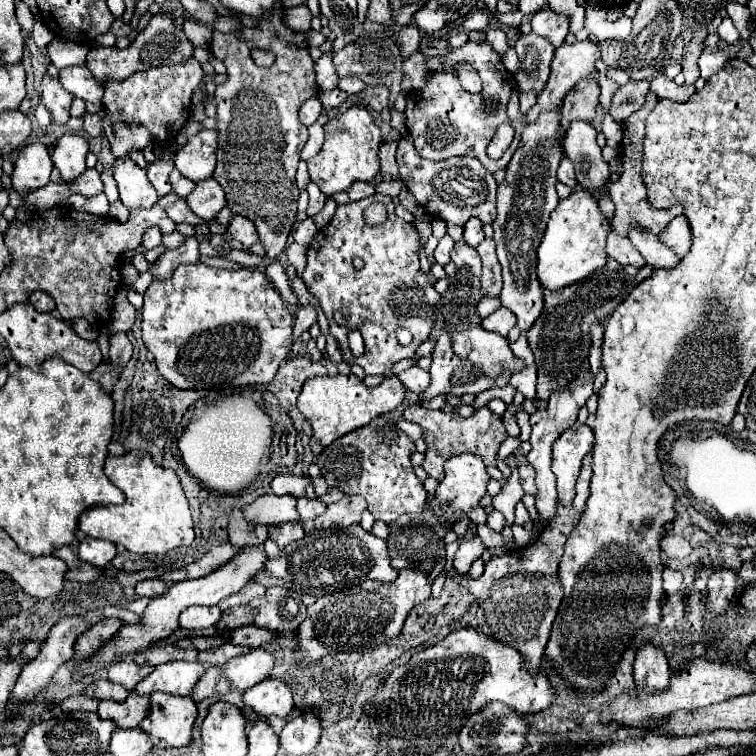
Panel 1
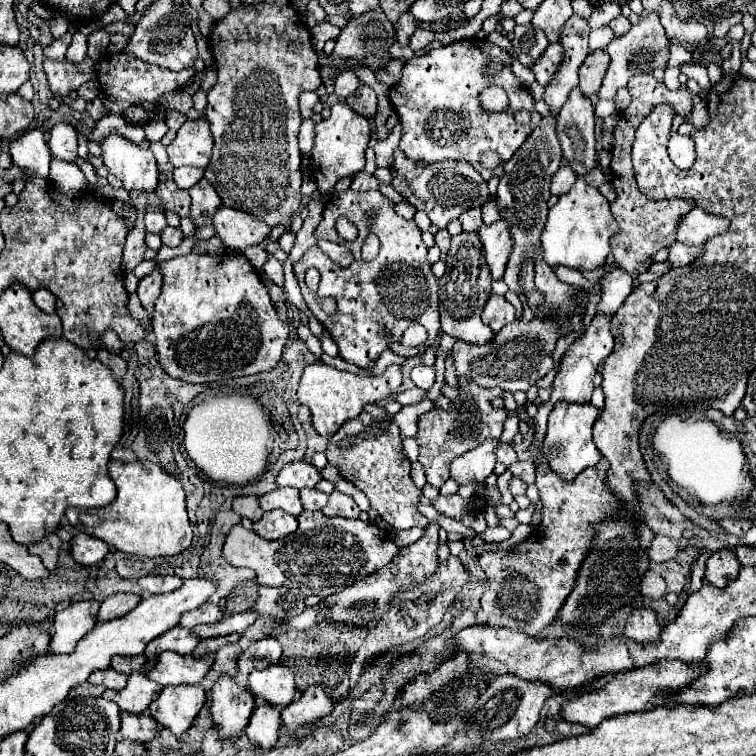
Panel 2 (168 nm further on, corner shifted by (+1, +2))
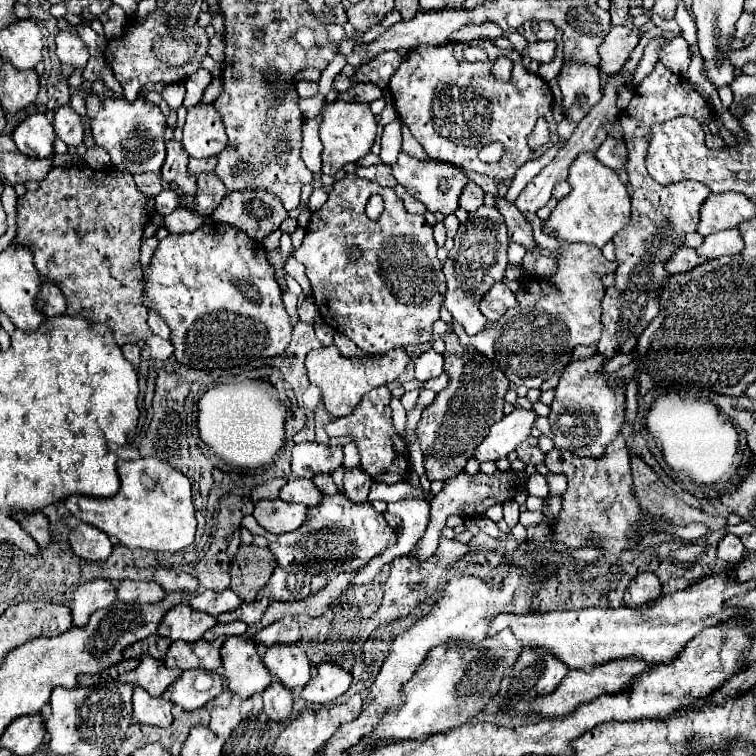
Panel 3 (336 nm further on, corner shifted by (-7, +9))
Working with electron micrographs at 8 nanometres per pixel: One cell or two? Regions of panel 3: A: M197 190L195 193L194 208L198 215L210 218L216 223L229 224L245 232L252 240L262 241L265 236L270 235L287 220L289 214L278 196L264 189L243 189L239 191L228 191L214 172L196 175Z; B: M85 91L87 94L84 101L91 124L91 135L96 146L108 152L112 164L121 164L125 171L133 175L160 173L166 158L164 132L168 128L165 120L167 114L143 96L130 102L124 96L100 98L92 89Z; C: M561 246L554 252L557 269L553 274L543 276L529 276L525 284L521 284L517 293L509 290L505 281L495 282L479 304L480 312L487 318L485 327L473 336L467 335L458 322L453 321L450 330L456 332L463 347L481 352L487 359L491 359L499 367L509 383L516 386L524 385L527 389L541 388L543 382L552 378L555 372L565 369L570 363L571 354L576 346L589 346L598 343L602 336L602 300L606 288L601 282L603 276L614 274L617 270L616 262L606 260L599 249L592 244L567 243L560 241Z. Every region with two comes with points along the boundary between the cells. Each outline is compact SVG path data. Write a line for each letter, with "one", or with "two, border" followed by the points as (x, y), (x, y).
A: two, border (228, 191), (218, 204), (209, 217)
B: one
C: two, border (516, 294), (516, 303), (512, 307), (494, 321), (487, 321)

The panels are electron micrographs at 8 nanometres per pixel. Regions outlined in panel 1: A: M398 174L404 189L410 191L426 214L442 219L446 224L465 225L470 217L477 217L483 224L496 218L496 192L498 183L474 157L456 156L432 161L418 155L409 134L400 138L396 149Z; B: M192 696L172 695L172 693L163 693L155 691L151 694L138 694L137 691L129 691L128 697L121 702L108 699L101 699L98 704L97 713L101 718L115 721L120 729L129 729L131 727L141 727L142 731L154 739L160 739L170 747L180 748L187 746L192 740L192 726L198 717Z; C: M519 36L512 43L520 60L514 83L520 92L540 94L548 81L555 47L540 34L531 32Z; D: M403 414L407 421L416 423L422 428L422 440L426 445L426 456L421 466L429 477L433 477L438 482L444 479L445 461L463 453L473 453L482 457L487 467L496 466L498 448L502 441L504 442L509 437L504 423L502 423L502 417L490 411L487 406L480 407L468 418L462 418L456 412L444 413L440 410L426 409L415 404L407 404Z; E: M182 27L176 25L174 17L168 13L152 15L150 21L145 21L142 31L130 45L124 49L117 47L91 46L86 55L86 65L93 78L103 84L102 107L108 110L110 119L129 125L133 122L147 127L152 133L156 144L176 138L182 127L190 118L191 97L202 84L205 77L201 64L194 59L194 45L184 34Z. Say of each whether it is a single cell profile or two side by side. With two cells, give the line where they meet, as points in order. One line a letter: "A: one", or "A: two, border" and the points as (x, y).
A: one
B: two, border (151, 694), (148, 701), (148, 712), (139, 722), (139, 726)
C: one
D: one
E: two, border (192, 57), (179, 64), (165, 64), (137, 70), (127, 77), (108, 80), (103, 84)

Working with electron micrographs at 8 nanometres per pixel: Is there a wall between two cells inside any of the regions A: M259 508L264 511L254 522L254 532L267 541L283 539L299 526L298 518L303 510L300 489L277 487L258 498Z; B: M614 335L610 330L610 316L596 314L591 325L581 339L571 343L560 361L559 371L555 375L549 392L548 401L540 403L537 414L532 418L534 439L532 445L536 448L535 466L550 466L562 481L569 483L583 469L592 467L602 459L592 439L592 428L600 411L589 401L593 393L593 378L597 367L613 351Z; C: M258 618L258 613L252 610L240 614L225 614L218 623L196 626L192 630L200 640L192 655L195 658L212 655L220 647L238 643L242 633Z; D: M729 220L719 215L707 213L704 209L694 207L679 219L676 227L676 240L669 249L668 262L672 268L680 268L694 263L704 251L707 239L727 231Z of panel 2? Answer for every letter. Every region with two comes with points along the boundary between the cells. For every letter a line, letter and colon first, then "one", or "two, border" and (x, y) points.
A: two, border (264, 512), (280, 508), (297, 518)
B: two, border (588, 402), (560, 401), (548, 414), (541, 449), (548, 465)
C: two, border (241, 634), (233, 632), (200, 640)
D: two, border (676, 240), (688, 245), (702, 245)

